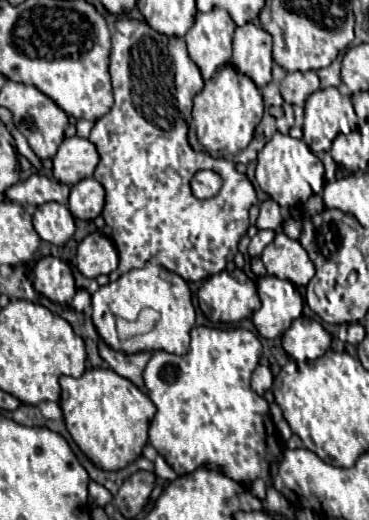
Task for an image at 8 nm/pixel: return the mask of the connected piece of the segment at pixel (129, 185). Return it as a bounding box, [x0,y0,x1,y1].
[89,17,257,281]

